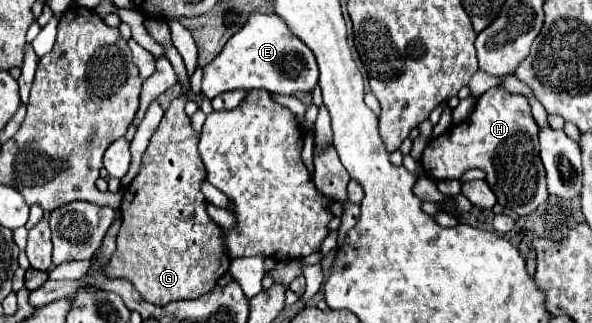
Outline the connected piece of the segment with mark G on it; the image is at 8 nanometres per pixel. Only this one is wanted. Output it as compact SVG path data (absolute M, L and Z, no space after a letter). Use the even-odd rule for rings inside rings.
M147 18L145 28L165 48L165 56L179 76L183 92L171 100L149 140L139 174L125 188L117 252L105 266L105 274L131 280L145 302L165 306L173 300L199 298L209 292L227 272L231 258L227 258L221 228L205 212L205 196L201 194L205 166L197 152L199 136L193 132L189 116L185 114L189 88L185 62L171 42L171 30L165 20Z

